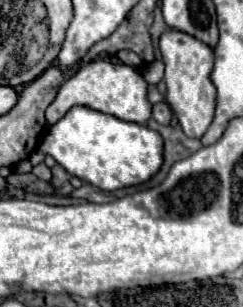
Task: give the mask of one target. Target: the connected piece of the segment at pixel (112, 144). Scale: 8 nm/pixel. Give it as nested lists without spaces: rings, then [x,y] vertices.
[[[73,106],[59,122],[49,126],[39,150],[53,156],[71,176],[77,176],[101,190],[143,184],[163,164],[163,140],[159,132],[143,124],[123,122],[87,106]]]

